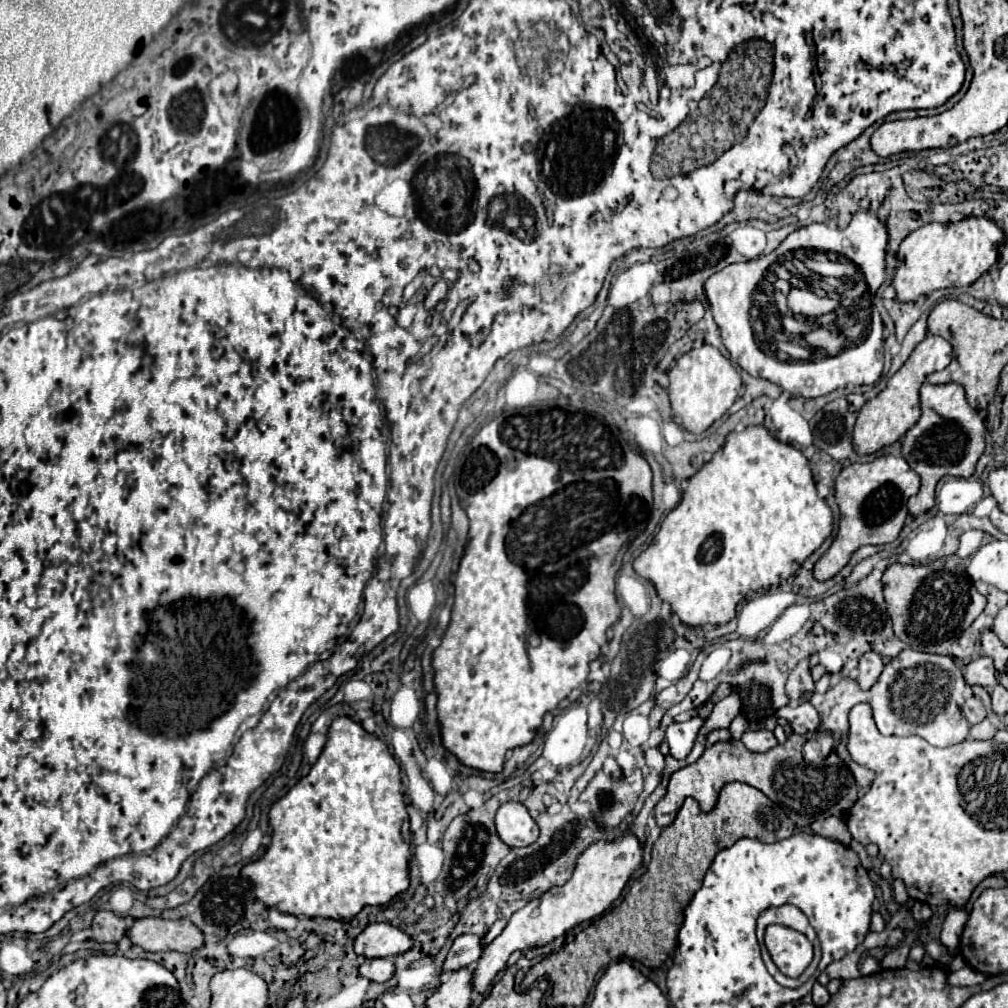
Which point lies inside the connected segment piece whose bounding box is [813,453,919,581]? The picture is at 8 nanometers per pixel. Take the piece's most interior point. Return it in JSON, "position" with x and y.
{"position":[872,497]}

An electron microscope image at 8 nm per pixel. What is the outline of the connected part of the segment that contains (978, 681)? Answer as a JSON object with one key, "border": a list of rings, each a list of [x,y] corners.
{"border":[[[979,657],[971,661],[965,667],[965,681],[967,685],[979,685],[979,687],[991,687],[997,683],[993,659],[991,657]]]}

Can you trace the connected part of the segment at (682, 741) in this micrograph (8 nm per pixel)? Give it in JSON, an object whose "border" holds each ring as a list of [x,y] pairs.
{"border":[[[693,717],[691,721],[685,723],[671,723],[665,731],[665,741],[669,743],[671,755],[675,759],[685,759],[697,739],[697,731],[701,729],[703,719],[701,717]]]}

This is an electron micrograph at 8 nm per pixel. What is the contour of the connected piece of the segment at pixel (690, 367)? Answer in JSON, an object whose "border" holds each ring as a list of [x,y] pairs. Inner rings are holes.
{"border":[[[701,345],[693,347],[689,353],[681,355],[675,365],[667,371],[669,375],[669,399],[673,413],[679,417],[681,425],[689,433],[703,433],[707,427],[711,427],[715,421],[719,421],[727,409],[735,403],[739,389],[741,389],[741,377],[731,365],[731,361],[721,355],[719,349],[713,345]]]}

